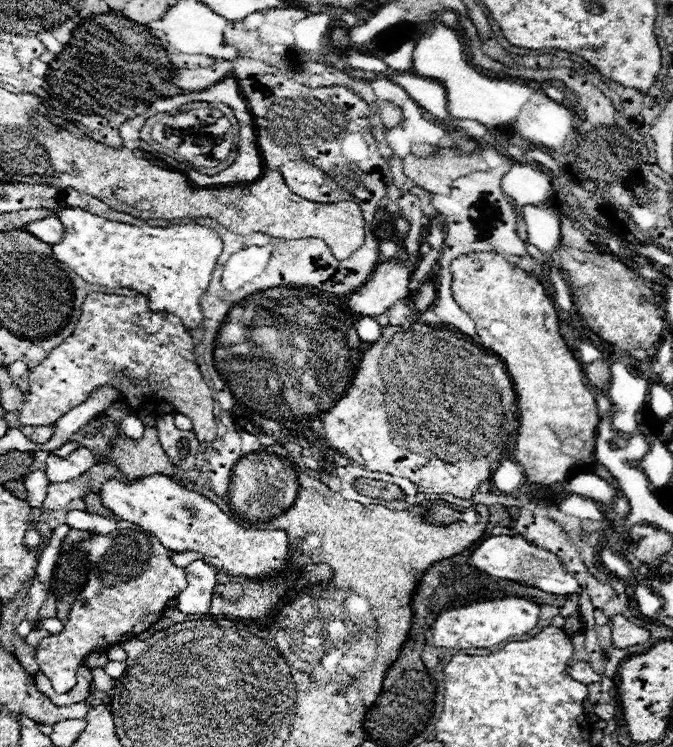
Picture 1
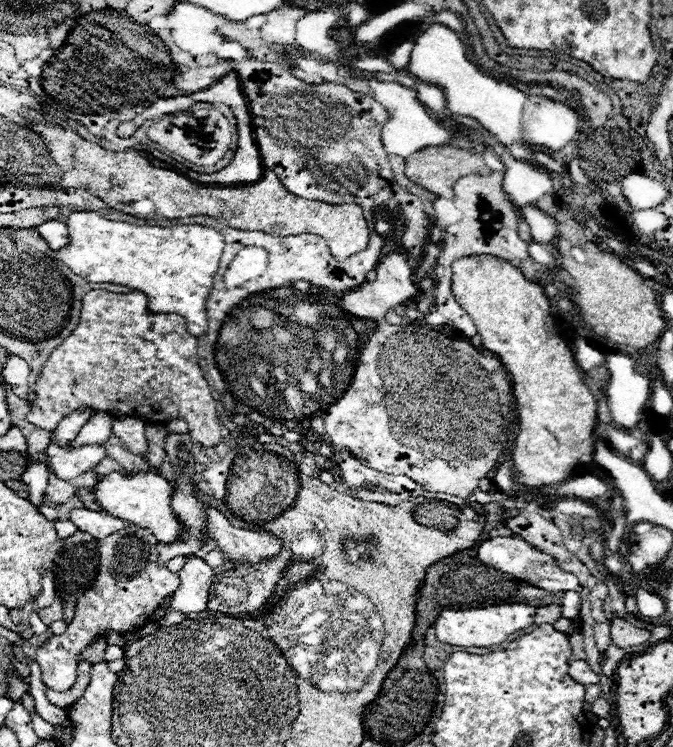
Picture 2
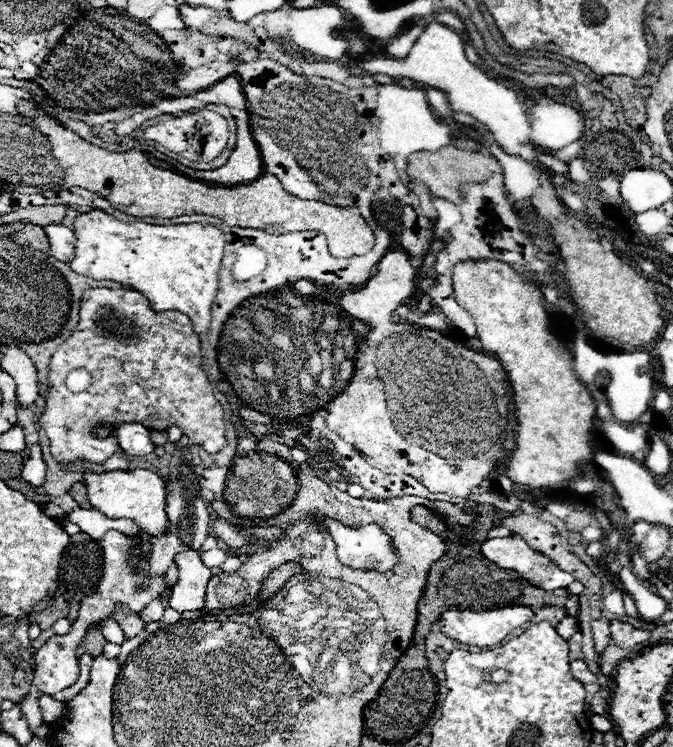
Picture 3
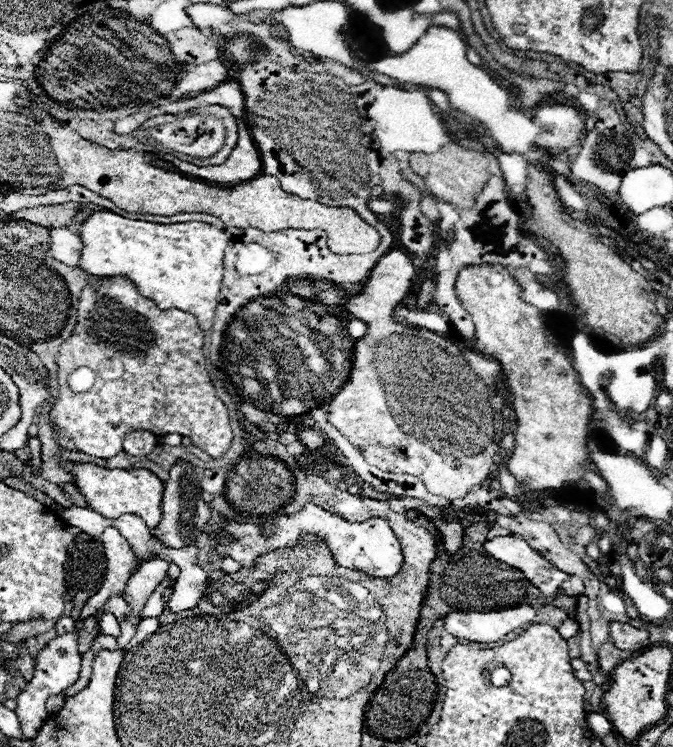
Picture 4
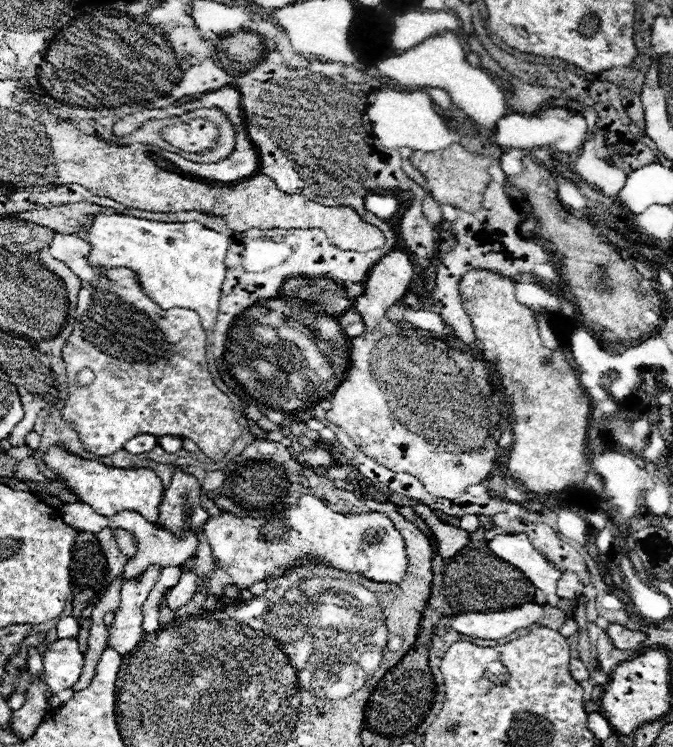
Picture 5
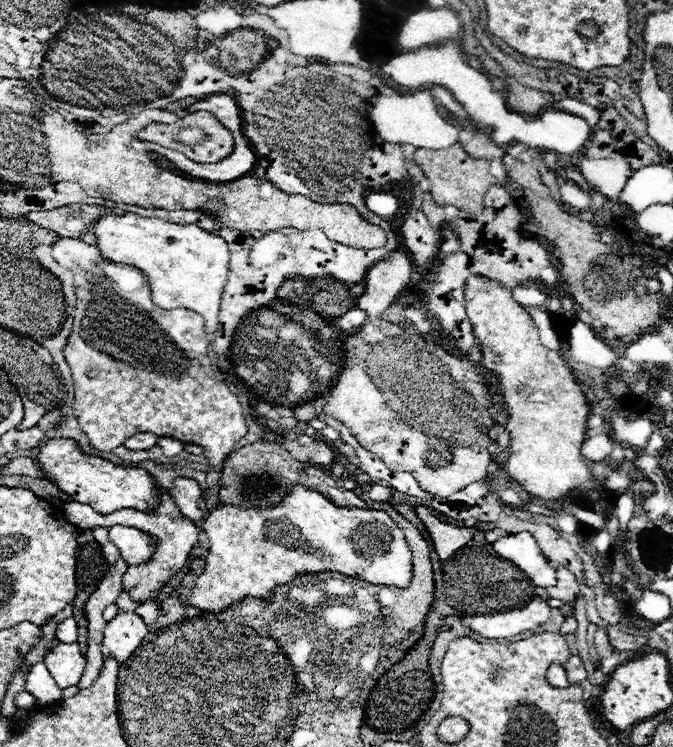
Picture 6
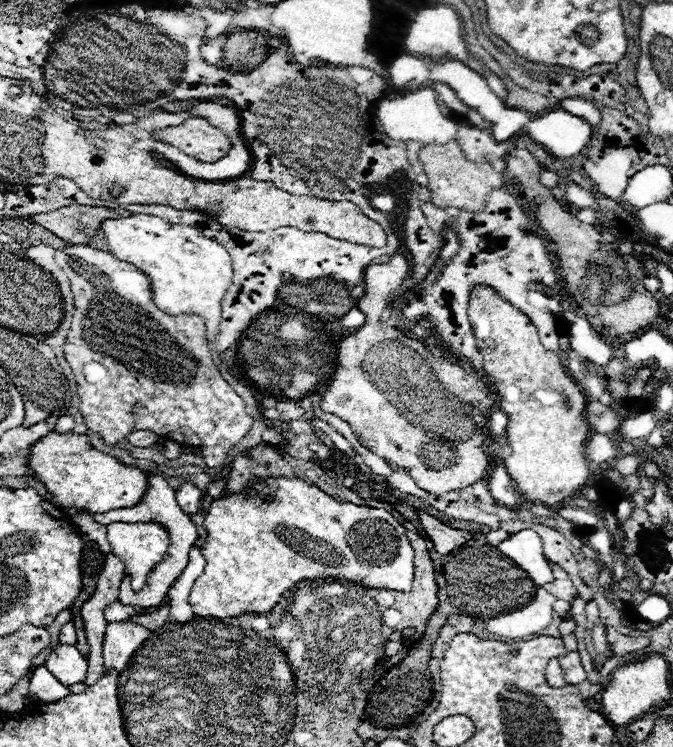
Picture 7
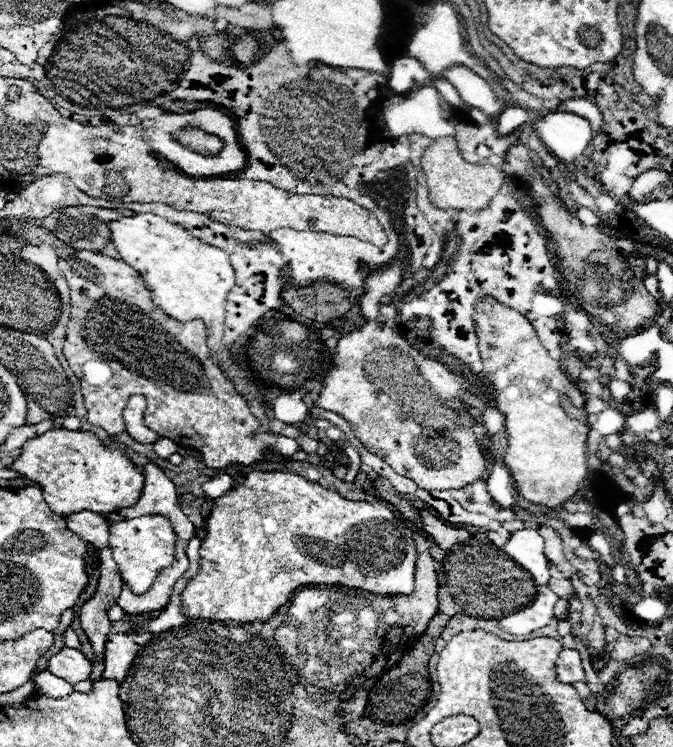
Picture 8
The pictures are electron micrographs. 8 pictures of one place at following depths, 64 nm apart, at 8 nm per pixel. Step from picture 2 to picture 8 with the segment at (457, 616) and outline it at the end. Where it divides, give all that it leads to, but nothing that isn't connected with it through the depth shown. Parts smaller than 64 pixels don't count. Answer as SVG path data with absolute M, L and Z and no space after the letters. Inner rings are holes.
M538 586L532 604L528 604L520 612L512 612L506 618L498 620L498 626L512 636L526 636L534 630L540 630L540 628L548 626L550 620L554 618L552 610L554 610L556 600L558 600L558 596L548 586Z

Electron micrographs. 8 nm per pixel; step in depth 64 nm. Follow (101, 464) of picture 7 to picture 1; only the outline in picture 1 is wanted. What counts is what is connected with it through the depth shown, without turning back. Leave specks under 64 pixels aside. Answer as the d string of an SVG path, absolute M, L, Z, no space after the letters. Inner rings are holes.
M154 474L128 484L112 478L102 486L100 498L102 504L120 520L138 524L158 536L164 548L172 552L200 552L206 564L212 564L212 568L224 570L230 576L260 578L266 568L274 568L274 576L290 570L290 548L282 548L284 554L274 560L274 530L246 530L244 526L230 520L212 500L184 488L170 476ZM186 506L192 506L192 510L198 510L198 514L190 514Z

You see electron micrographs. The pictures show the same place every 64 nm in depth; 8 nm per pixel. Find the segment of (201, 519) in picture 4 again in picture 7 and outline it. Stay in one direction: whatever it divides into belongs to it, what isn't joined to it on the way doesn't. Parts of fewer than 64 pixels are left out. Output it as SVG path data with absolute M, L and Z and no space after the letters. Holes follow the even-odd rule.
M190 482L182 484L182 486L176 490L176 500L178 500L178 506L180 506L186 514L198 514L198 504L200 504L200 498L202 498L200 490L198 490L194 484L190 484Z

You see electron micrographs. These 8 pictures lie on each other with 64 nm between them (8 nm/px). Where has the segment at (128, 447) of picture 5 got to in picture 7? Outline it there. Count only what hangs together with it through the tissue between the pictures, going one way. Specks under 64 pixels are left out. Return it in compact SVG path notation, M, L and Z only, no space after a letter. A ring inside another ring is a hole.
M136 430L128 436L128 442L132 446L140 446L140 448L148 448L152 444L158 442L158 436L154 432L148 432L148 430Z

